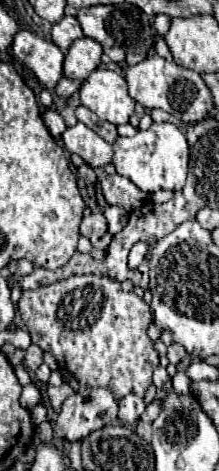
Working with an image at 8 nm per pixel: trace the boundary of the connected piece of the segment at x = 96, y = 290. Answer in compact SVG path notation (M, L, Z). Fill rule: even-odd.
M70 275L68 279L42 285L36 291L22 291L18 311L32 335L32 343L56 357L64 381L74 391L110 387L118 399L128 393L144 397L152 383L152 371L158 367L158 353L146 335L146 327L152 323L152 313L142 297L132 291L122 291L118 281L104 275Z

